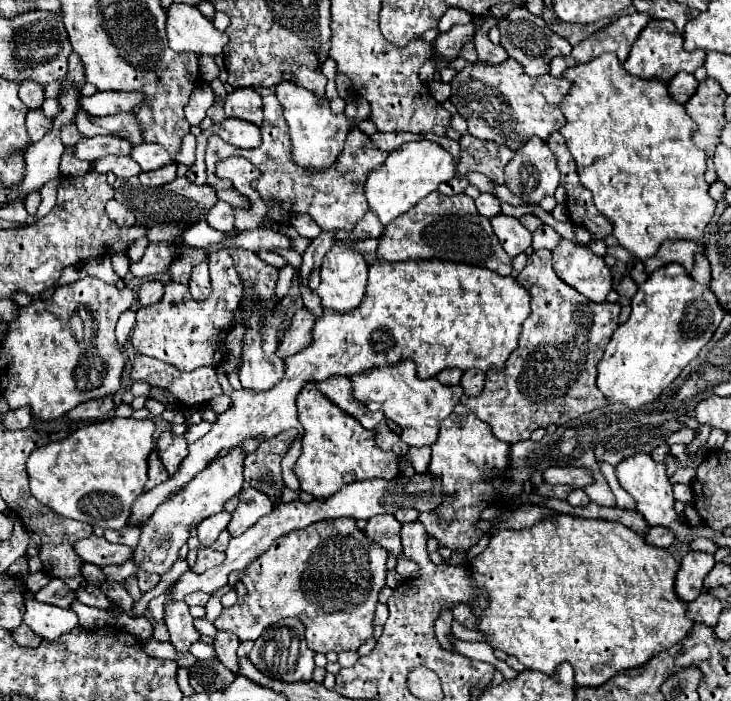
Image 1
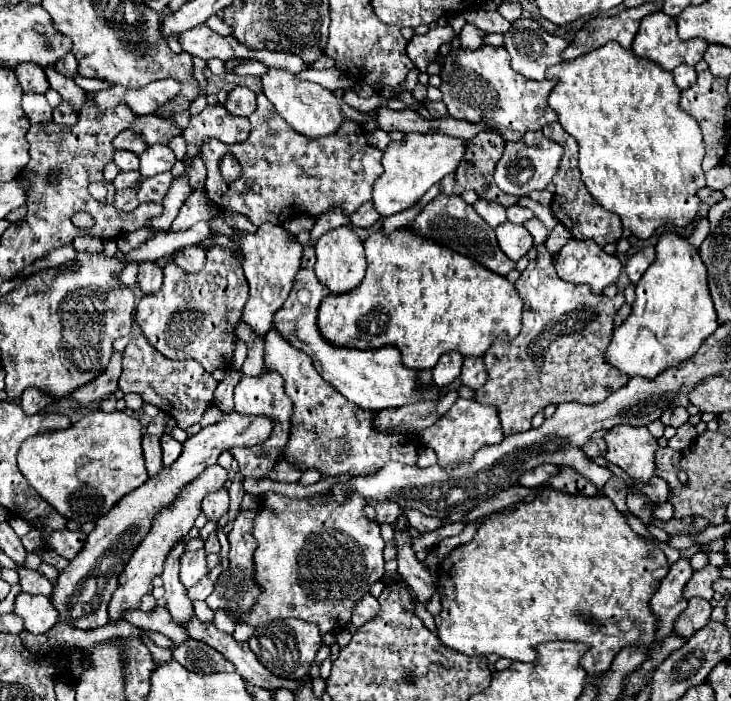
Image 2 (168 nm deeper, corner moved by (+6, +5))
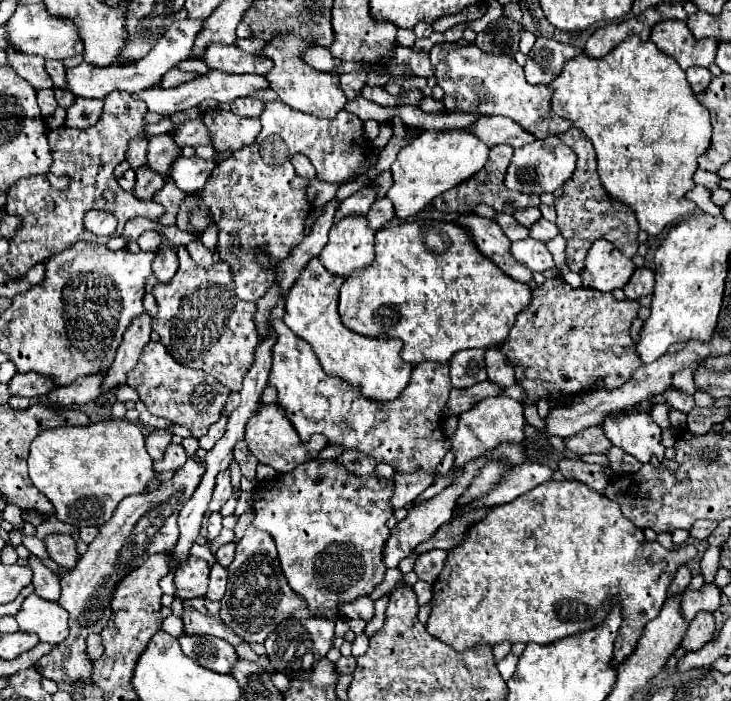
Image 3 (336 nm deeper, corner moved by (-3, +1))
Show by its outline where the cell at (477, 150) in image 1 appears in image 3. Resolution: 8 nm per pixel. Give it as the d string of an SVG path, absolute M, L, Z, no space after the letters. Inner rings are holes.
M506 144L492 146L490 154L488 154L486 166L480 172L476 172L474 176L470 176L468 180L460 182L458 186L446 190L446 194L440 194L438 198L434 198L434 202L432 202L434 210L438 210L438 212L450 212L450 214L468 214L468 212L474 210L476 204L488 204L496 212L508 212L508 214L512 214L518 208L540 206L540 198L538 196L534 196L534 194L516 194L516 192L512 192L512 190L508 190L504 186L504 174L506 174L506 168L510 164L510 158L512 158L512 148L510 146L506 146Z

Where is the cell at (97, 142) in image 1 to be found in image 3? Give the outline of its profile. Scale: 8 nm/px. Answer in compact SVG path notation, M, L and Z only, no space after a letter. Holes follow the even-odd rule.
M158 134L158 136L150 136L148 138L148 166L150 170L166 176L166 170L170 168L170 158L174 158L174 154L180 154L178 146L174 146L174 142L170 142L168 134Z

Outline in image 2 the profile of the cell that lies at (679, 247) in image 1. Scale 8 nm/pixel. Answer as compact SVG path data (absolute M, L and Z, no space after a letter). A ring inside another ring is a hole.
M651 246L639 250L637 254L633 254L633 256L629 258L627 266L625 266L625 272L627 272L629 280L631 280L633 284L637 284L639 278L643 276L643 272L651 266L653 260L655 260L655 248L651 248Z

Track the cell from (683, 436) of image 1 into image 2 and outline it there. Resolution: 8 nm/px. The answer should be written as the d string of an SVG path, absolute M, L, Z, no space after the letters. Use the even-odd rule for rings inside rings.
M681 406L665 410L665 414L661 414L661 422L665 426L673 426L673 428L679 428L687 420L689 420L689 412L685 408L681 408Z

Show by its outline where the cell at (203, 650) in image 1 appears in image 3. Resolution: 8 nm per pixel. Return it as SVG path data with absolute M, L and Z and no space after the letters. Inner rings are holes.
M168 616L168 618L164 618L160 630L166 630L168 634L172 634L172 636L178 638L178 636L182 634L182 618L178 618L178 616Z

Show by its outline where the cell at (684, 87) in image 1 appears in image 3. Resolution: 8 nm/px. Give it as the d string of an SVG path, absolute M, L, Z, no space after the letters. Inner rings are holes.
M692 66L690 70L686 70L686 76L688 76L688 82L690 82L694 94L702 92L710 84L710 80L712 80L710 70L708 68L700 68L700 66Z

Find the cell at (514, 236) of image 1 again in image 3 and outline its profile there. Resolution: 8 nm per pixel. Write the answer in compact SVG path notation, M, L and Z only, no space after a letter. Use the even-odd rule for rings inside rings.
M530 236L524 238L524 240L512 242L510 252L512 252L512 256L514 256L520 264L526 264L530 270L544 272L544 270L548 270L548 268L554 266L552 254L548 252L546 244L534 240L534 238L530 238Z

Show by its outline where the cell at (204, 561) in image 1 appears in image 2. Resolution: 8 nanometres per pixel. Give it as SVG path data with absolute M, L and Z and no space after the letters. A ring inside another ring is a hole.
M205 550L185 552L185 554L181 556L181 584L183 584L185 588L195 586L205 574L207 574Z

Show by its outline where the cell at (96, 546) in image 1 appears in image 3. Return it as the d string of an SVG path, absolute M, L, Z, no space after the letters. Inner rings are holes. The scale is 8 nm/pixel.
M48 534L44 544L46 544L46 550L48 550L50 558L56 564L60 564L64 568L74 568L76 566L80 554L76 550L76 540L72 536L68 536L68 534Z

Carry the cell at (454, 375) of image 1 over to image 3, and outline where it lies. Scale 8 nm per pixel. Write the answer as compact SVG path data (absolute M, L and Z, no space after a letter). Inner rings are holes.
M460 350L450 360L450 378L454 388L470 388L486 380L484 350Z

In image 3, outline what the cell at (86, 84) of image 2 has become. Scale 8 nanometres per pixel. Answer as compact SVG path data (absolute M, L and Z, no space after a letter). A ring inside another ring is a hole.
M186 18L186 20L174 20L170 24L170 28L164 32L164 36L156 42L156 46L138 62L128 64L128 66L108 66L104 70L98 70L96 66L90 66L86 62L82 62L80 66L66 70L66 80L70 82L68 90L76 96L82 98L104 98L106 94L110 94L112 90L126 90L126 92L140 92L146 90L150 86L156 86L160 82L160 78L172 70L178 62L186 60L192 56L194 44L196 44L196 36L200 34L200 30L206 26L206 20L198 18Z

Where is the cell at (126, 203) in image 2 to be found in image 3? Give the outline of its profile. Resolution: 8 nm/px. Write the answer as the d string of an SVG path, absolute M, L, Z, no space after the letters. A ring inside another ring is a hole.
M146 166L146 170L138 170L136 172L136 186L134 186L134 196L142 202L150 202L154 192L164 184L164 176L150 172L150 168Z

